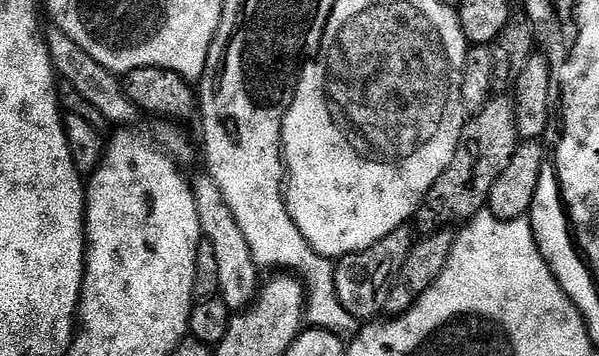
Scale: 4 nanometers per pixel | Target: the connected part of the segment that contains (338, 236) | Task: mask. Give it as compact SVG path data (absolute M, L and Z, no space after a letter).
M316 56L304 63L292 106L284 117L280 145L286 167L286 201L294 224L298 224L302 236L306 236L315 254L321 258L339 260L378 244L378 240L390 236L390 232L405 225L409 221L408 217L419 206L421 209L425 205L430 188L434 188L438 176L446 172L450 160L454 160L456 149L450 148L450 140L438 140L402 166L392 166L386 160L368 158L360 150L370 146L366 144L366 138L358 132L336 132L328 118L324 104L324 78L330 80L330 76L330 63L325 57Z

